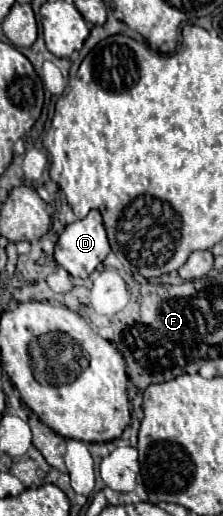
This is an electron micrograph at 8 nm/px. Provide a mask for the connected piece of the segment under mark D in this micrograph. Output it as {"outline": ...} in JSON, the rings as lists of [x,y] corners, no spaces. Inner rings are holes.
{"outline":[[[90,211],[84,219],[70,223],[58,237],[54,259],[72,277],[88,277],[110,253],[102,215]]]}

